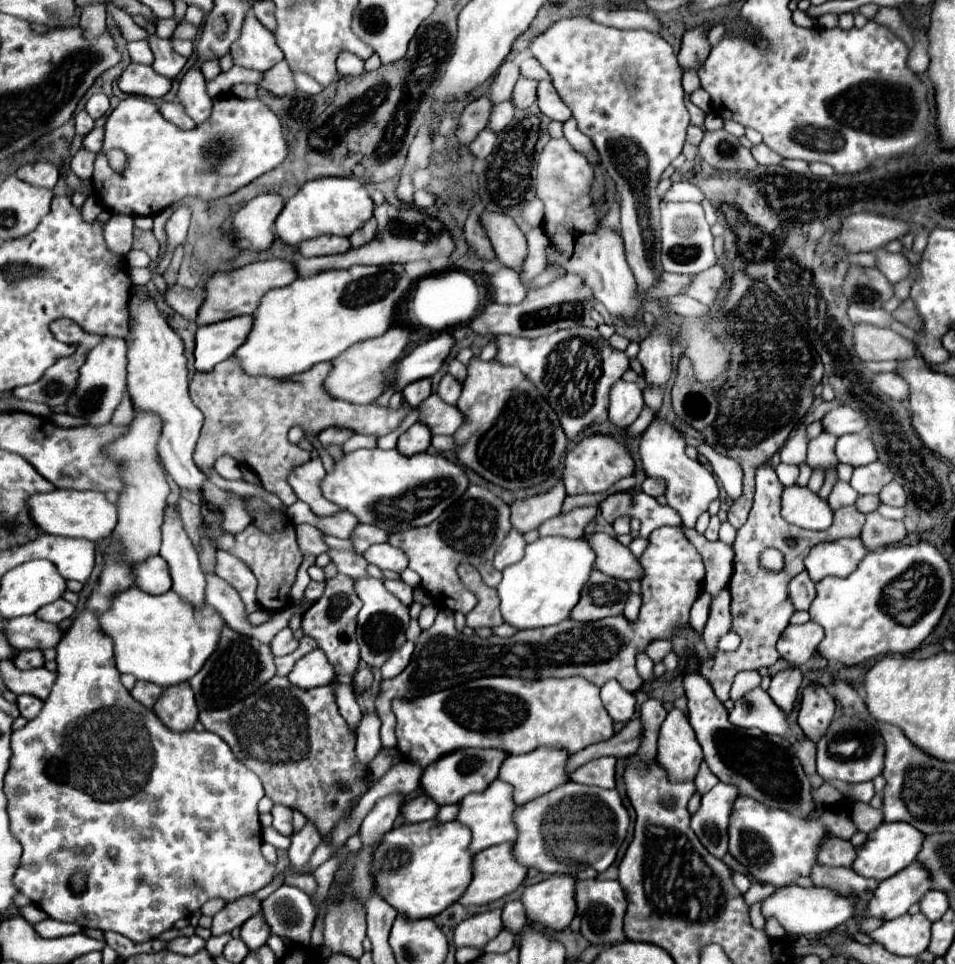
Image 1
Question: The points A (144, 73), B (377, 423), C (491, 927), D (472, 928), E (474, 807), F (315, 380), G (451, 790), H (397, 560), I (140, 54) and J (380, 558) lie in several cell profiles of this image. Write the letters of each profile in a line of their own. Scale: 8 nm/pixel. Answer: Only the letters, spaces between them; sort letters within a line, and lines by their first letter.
A
B F
C D
E
G
H J
I

